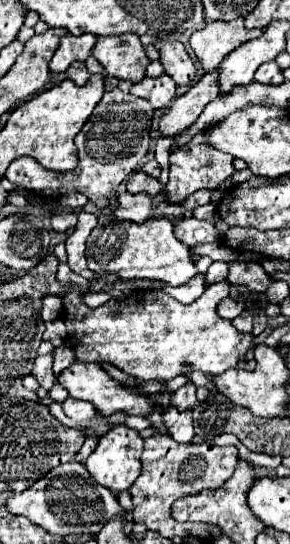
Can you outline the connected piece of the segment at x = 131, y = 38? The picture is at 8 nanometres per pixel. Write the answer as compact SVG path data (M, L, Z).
M125 33L123 37L99 37L93 57L109 75L131 83L139 83L145 77L145 67L149 65L143 45L135 33Z

